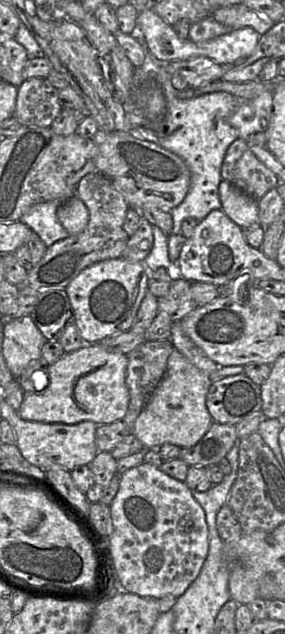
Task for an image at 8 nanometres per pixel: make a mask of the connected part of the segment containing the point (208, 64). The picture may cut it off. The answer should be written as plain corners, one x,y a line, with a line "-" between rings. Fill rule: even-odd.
200,56
165,62
165,69
171,75
179,74
195,89
201,85
221,80
227,71
221,65
210,58

